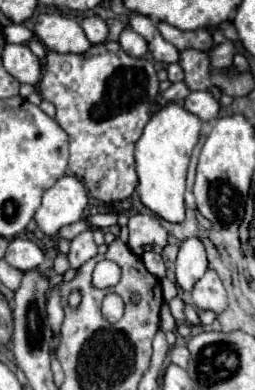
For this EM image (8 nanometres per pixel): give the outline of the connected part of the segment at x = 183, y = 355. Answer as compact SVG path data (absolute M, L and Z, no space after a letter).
M176 344L176 346L172 348L170 356L172 356L172 362L174 362L176 366L180 366L180 368L186 368L186 366L188 366L190 352L188 352L188 348L186 348L184 344Z

